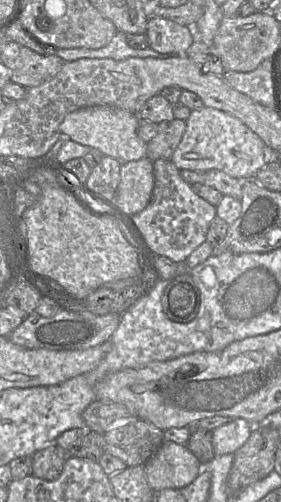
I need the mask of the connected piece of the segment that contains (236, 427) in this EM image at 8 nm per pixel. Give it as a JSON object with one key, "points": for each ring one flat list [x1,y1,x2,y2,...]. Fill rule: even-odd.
{"points":[[231,419,212,431,212,444,216,456,234,454,249,438,252,424,245,419]]}

